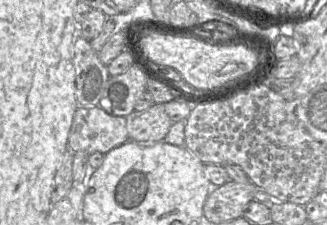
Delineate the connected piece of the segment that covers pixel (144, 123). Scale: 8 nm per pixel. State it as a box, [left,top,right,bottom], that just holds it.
[127,104,172,141]

